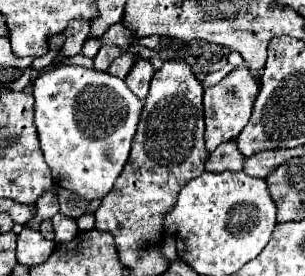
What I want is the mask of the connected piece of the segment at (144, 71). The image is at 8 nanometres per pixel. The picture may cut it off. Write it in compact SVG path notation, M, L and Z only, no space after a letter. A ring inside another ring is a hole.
M141 56L137 58L133 70L129 72L129 76L125 78L127 86L131 88L131 92L139 98L139 100L145 100L147 98L147 90L149 90L149 82L151 82L151 76L153 76L153 66L149 60L143 60Z

